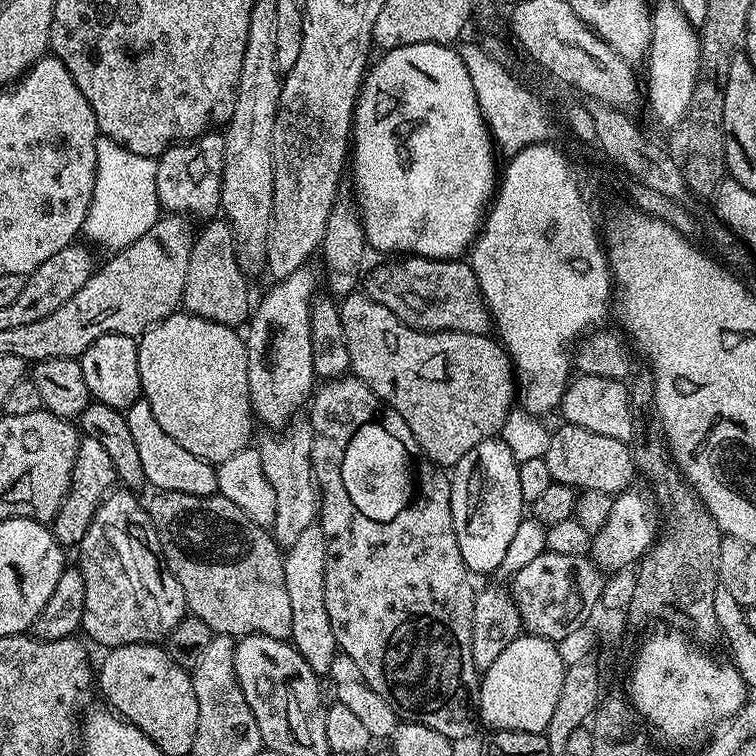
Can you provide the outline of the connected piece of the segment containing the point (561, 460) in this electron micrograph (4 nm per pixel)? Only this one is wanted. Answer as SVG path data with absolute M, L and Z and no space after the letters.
M567 422L561 425L551 433L549 449L543 456L555 483L568 484L575 490L602 490L613 497L633 487L632 479L638 476L636 456L625 441L606 438L606 434L594 434L594 430L582 430L582 426Z

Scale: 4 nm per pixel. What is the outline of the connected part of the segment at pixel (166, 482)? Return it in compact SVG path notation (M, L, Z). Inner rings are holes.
M143 398L136 400L126 409L130 434L134 438L134 443L138 446L138 458L142 461L144 479L149 485L153 484L153 489L162 492L181 492L182 494L194 494L195 496L215 496L218 492L218 478L216 468L208 461L190 454L183 446L178 446L162 426L158 426L158 418L154 418L154 410L150 410L150 402Z

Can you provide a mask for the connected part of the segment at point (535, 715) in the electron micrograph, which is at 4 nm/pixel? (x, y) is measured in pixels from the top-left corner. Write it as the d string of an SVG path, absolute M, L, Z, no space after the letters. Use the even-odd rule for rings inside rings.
M521 634L489 668L483 669L478 685L478 716L489 724L489 729L497 732L539 732L547 733L550 718L558 710L558 696L562 691L563 676L566 669L564 656L559 652L557 641L541 636Z

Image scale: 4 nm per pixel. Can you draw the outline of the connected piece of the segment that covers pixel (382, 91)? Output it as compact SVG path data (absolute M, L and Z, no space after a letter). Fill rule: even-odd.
M415 44L390 48L383 53L380 61L373 63L367 71L360 95L356 98L354 113L354 147L350 152L350 176L356 183L354 195L360 209L360 223L364 225L364 238L369 249L377 248L388 254L411 254L425 256L435 260L454 260L463 257L471 249L486 215L486 209L492 203L492 197L498 187L498 149L492 139L492 133L484 122L480 107L474 94L474 82L470 82L470 73L466 62L462 62L459 51L447 44Z

